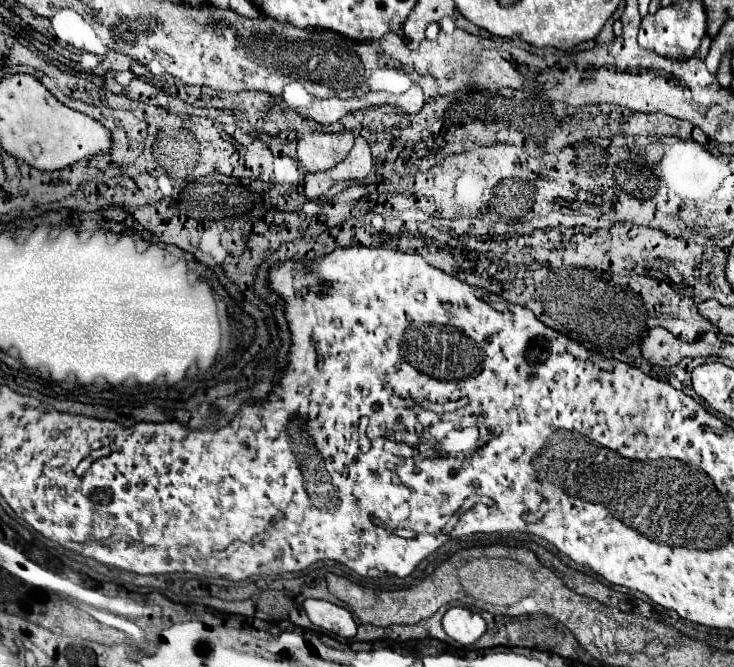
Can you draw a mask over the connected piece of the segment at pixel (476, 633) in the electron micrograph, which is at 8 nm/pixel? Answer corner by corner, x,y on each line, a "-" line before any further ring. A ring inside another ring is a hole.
456,606
456,608
450,608
444,618
442,618
442,624
444,624
444,630
446,634
460,642
462,646
472,646
474,642
478,642
482,638
482,634
486,632
486,622
480,614
468,610
468,608
462,608
462,606

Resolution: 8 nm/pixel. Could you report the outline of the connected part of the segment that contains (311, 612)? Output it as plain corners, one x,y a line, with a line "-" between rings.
308,598
308,600
304,600
304,610
314,626
330,630
342,638
356,636
356,622
346,608
326,602
326,600

